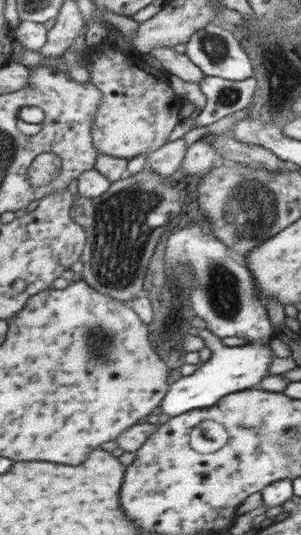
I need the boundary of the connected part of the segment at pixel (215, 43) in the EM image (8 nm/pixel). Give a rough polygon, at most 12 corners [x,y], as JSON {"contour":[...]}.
{"contour":[[208,23],[184,54],[206,76],[242,81],[252,61],[230,32]]}

